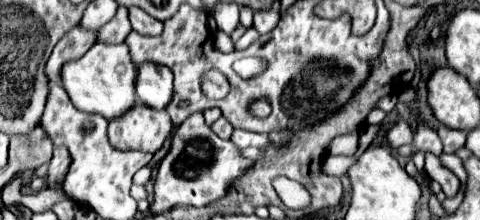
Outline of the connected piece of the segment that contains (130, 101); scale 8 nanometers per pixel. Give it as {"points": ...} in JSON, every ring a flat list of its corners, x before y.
{"points":[[96,43,86,51,78,61,66,63,62,69,62,87,72,99,74,107,84,113,96,113,106,119,116,119,118,115,126,115,132,107,138,105,136,97,136,65,130,59,128,47]]}

